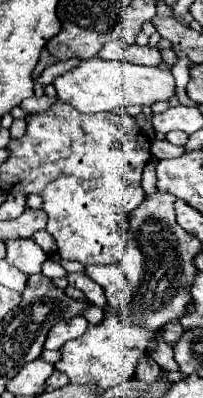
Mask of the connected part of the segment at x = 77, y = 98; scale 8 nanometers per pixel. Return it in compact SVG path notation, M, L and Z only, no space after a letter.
M97 56L81 60L79 66L57 76L53 80L53 86L57 90L59 100L71 104L75 110L83 114L97 114L121 106L131 106L131 104L151 106L153 102L159 100L167 102L175 94L175 78L171 70L147 68L147 66L127 64L127 62L109 62Z

